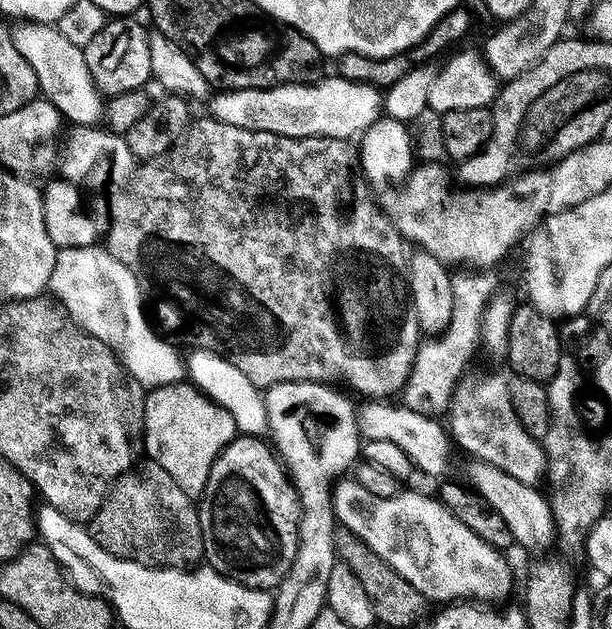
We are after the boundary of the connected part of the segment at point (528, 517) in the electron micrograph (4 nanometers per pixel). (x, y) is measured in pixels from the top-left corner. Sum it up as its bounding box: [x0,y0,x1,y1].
[467,460,554,552]

